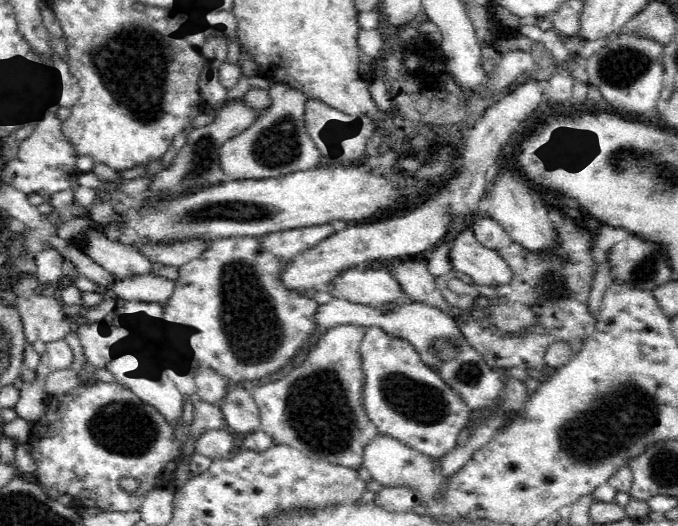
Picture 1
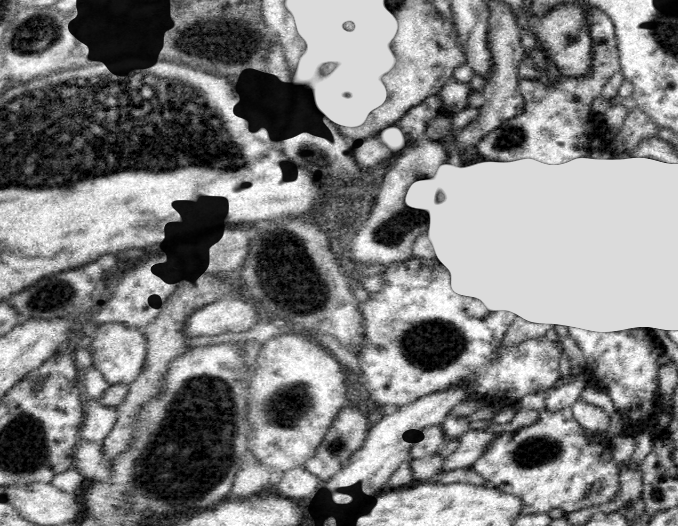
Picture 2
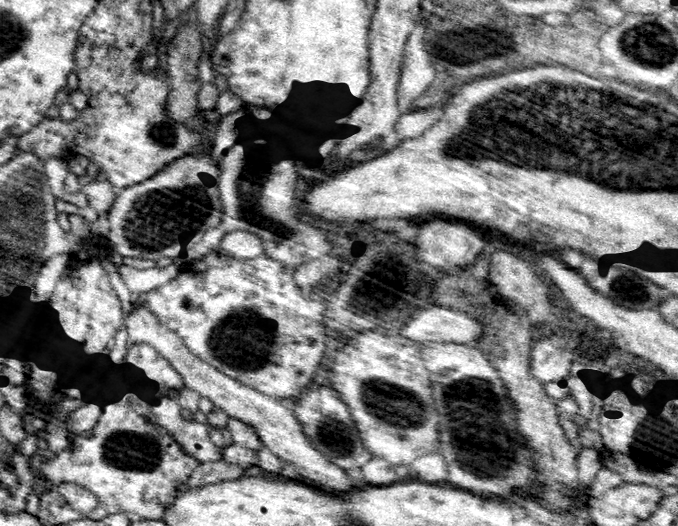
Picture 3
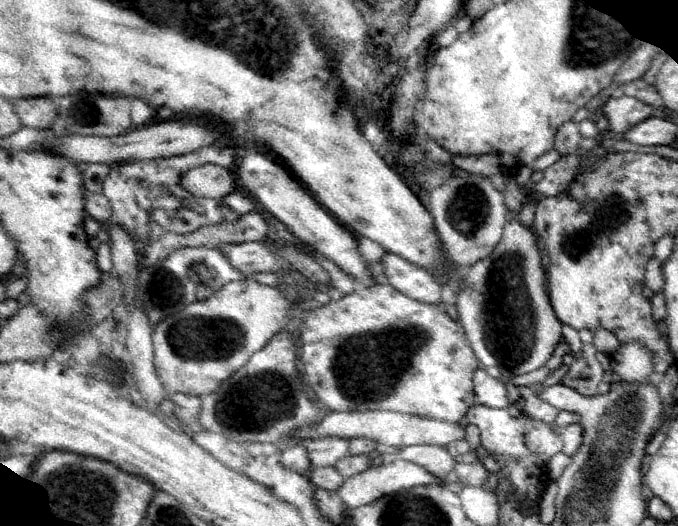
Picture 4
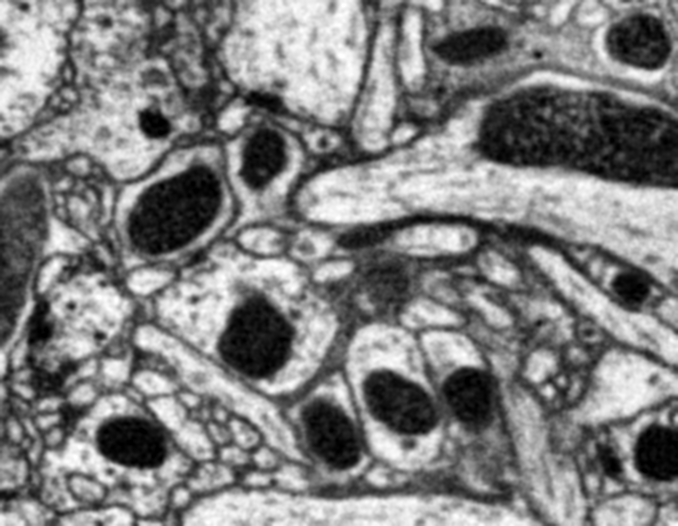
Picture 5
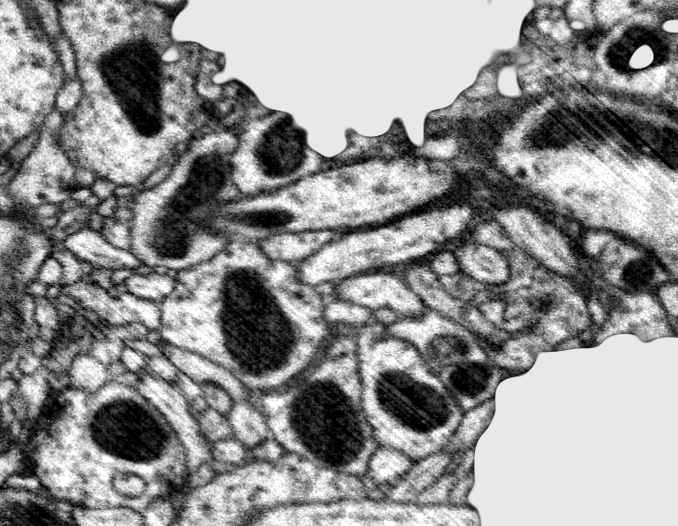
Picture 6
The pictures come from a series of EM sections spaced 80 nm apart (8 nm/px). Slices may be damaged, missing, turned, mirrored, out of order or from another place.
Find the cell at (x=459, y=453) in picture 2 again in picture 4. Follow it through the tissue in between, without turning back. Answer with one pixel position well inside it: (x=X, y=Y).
(x=369, y=485)

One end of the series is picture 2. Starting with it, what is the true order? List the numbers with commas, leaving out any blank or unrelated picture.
2, 3, 5, 4, 6, 1

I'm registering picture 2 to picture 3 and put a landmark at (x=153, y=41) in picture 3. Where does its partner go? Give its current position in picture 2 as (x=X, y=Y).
(x=531, y=39)

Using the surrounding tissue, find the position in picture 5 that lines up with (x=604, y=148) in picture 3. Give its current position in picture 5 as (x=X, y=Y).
(x=605, y=144)

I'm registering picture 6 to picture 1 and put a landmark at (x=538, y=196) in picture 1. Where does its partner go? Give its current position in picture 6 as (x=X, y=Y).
(x=534, y=193)

